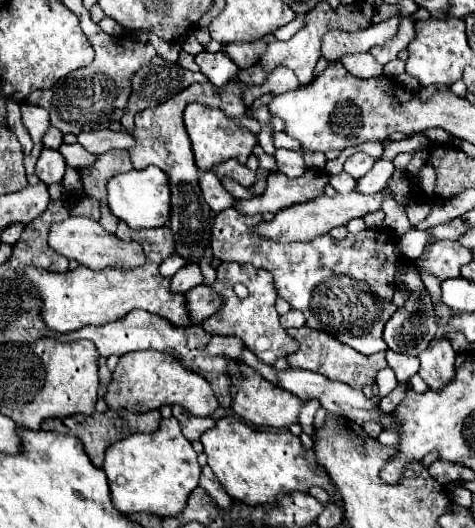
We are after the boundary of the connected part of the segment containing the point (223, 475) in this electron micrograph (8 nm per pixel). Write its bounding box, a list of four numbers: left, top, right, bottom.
[201,416,335,506]

